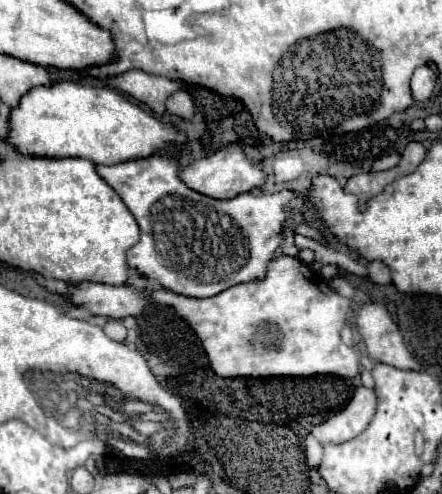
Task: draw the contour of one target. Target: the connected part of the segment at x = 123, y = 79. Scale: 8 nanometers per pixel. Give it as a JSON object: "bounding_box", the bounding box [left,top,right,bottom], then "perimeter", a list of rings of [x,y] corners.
{"bounding_box":[106,71,184,113],"perimeter":[[[126,71],[124,75],[106,79],[108,85],[116,87],[122,93],[132,95],[134,99],[148,105],[154,113],[164,113],[164,101],[178,89],[184,89],[184,83],[170,81],[168,77],[150,75],[144,71]]]}

